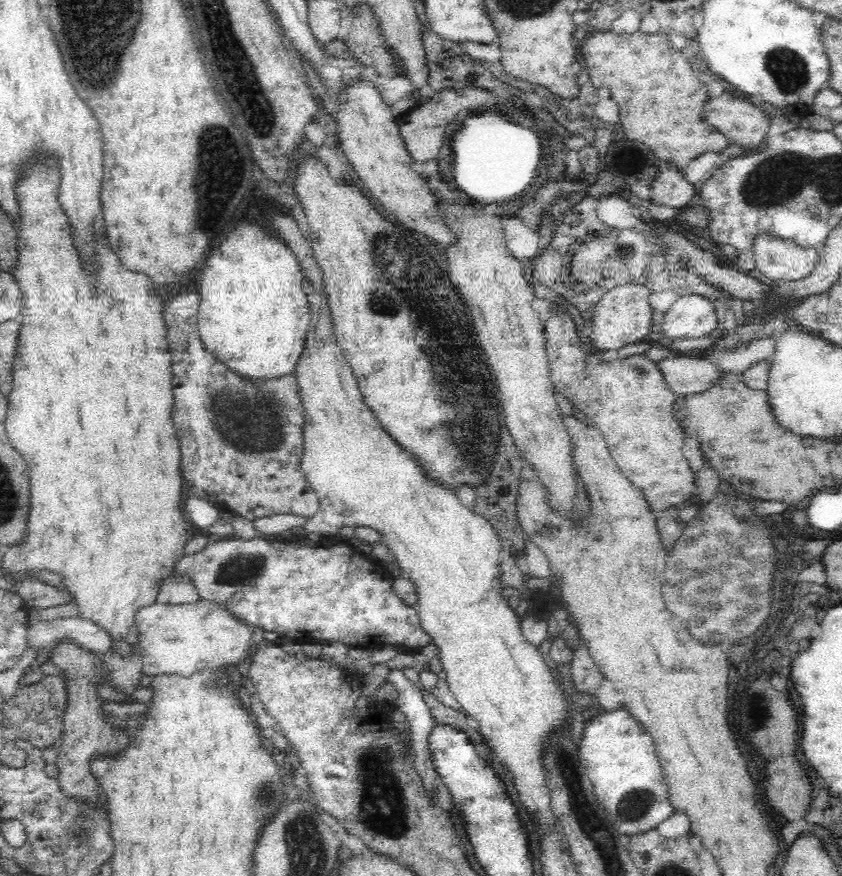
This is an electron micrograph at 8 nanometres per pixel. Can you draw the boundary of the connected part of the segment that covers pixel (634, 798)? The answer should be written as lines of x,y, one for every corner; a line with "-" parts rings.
625,707
596,715
585,722
579,757
594,785
596,798
620,834
635,835
652,829
674,812
652,738
628,714

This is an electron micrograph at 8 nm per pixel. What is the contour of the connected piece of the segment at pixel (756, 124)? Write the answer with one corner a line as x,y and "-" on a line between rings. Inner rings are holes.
726,92
722,93
720,98
712,98
706,106
704,106
704,118
710,126
714,126
718,132
728,137
730,143
741,146
744,150
754,152
766,138
766,133
770,130
770,116
768,110
758,104
757,101
746,101
735,98

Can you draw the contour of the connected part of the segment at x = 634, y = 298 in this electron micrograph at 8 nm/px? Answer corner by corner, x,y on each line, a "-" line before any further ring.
628,283
608,290
600,302
596,303
593,320
586,333
592,341
593,348
597,348
598,352
605,352
646,341
652,326
652,308
649,300
651,295
652,292
644,283

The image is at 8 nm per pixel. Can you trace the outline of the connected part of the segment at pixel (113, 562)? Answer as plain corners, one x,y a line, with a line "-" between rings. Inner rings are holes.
38,153
32,155
22,166
13,184
13,193
17,202
17,214
15,221
15,251
16,264
10,270
12,279
20,291
22,308
20,309
20,334
18,335
16,354
13,364
12,392
7,397
7,411
5,414
5,433
11,445
19,452
27,462
29,468
30,487
30,512
28,512
27,542
22,546
12,546
12,549
3,550
1,565
9,573
26,574
31,576
34,570
48,570
54,572
62,579
62,588
71,594
71,601
76,604
80,617
90,619
100,624
112,637
128,641
134,647
132,658
120,658
106,654
102,656
110,673
110,686
130,696
140,686
139,676
142,674
141,660
135,656
137,651
135,644
139,638
138,627
135,625
135,614
139,608
154,604
158,589
164,579
169,576
173,566
179,558
183,557
183,548
188,542
186,522
182,516
180,500
182,500
182,476
180,476
180,442
176,438
176,426
172,421
174,410
174,394
172,386
172,353
168,347
167,325
164,322
165,297
159,295
159,287
150,279
150,276
139,271
126,268
120,258
110,248
110,242
106,234
102,232
104,225
101,220
94,222
92,236
93,254
90,261
94,270
85,267
84,258
80,256
80,250
75,246
75,229
70,222
70,217
64,213
63,206
59,203
60,188
60,159
50,153

